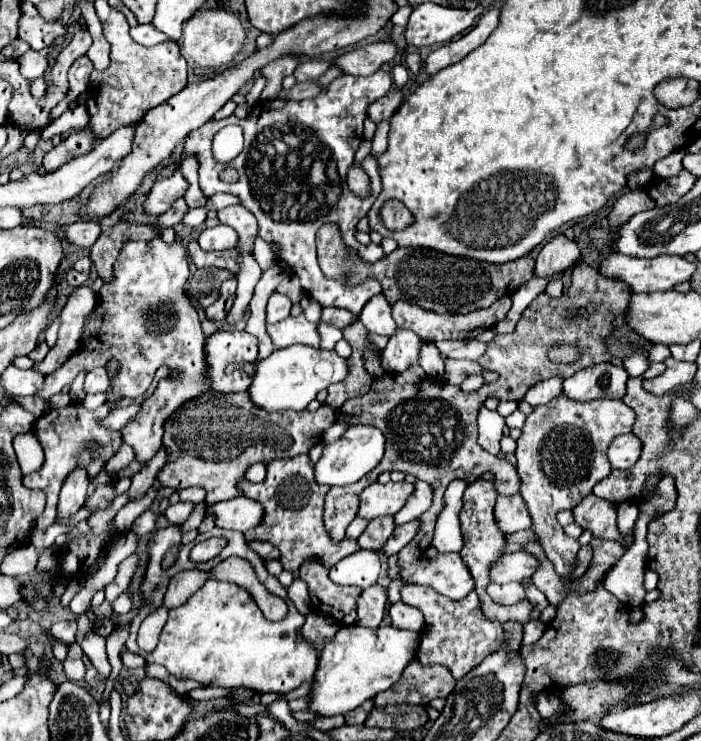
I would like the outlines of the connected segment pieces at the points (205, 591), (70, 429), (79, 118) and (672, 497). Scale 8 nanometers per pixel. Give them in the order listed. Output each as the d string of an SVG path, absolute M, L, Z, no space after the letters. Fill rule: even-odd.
M169 526L165 530L159 530L153 536L153 542L149 544L149 568L147 576L143 580L143 596L151 600L151 606L141 610L135 620L131 622L131 634L125 644L125 648L133 654L141 654L147 664L161 664L167 668L169 674L177 678L191 678L201 682L203 686L223 686L223 688L251 688L255 692L291 692L299 688L301 684L313 684L313 676L317 670L319 662L319 652L315 646L301 636L301 628L305 624L305 616L295 608L295 604L287 598L287 590L279 584L277 578L269 576L265 570L263 560L255 554L249 552L243 534L238 531L224 530L214 527L212 530L199 534L193 542L181 544L181 532L179 526ZM211 536L221 536L227 540L225 550L221 550L219 556L207 560L207 562L191 562L189 558L189 548L195 544L211 538ZM179 548L177 560L171 568L163 568L163 556L167 550ZM227 556L239 556L251 562L257 578L263 582L263 586L283 598L289 606L289 614L281 622L269 622L259 606L253 602L253 598L239 588L237 584L231 582L217 582L217 580L207 580L199 592L195 592L183 606L171 608L169 610L169 620L161 632L159 644L153 652L143 652L137 648L135 638L139 630L139 620L143 620L147 614L153 610L161 608L163 596L167 591L169 580L179 572L179 570L189 570L189 568L199 568L199 570L211 570L215 564L225 560Z
M73 402L67 408L57 408L57 410L47 410L33 426L33 434L37 436L37 440L41 442L43 450L45 450L45 462L43 466L33 472L33 474L25 474L23 476L23 484L29 488L41 488L47 494L47 506L43 510L43 514L37 518L37 524L33 526L35 530L39 528L47 528L53 524L55 520L55 512L57 512L57 496L61 490L65 476L75 468L75 466L83 466L87 468L89 476L97 476L97 472L105 466L105 462L115 454L115 450L121 446L121 432L111 432L111 430L103 430L97 420L107 416L105 412L105 404L99 406L95 412L85 410L81 404Z
M85 105L64 112L51 126L40 132L43 140L51 140L56 134L63 134L68 130L82 129L89 124L89 115Z
M665 476L657 484L652 496L644 503L638 504L640 513L652 514L658 511L663 513L671 511L675 507L677 491L675 481L671 476Z

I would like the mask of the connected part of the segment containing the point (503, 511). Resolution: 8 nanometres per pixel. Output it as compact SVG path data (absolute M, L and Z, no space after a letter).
M521 494L513 496L499 496L495 504L495 516L497 524L505 534L531 528L533 520L529 516L529 510L525 508L525 500Z

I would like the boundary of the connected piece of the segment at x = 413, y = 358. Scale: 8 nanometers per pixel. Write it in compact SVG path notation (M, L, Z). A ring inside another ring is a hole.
M397 328L391 336L387 348L381 352L381 366L389 374L399 374L407 370L409 366L417 364L421 338L417 338L415 332Z

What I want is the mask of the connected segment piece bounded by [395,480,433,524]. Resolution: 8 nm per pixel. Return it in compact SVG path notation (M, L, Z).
M417 480L413 494L407 498L405 506L395 514L395 524L405 524L419 518L431 506L431 498L433 498L431 486L427 482Z

